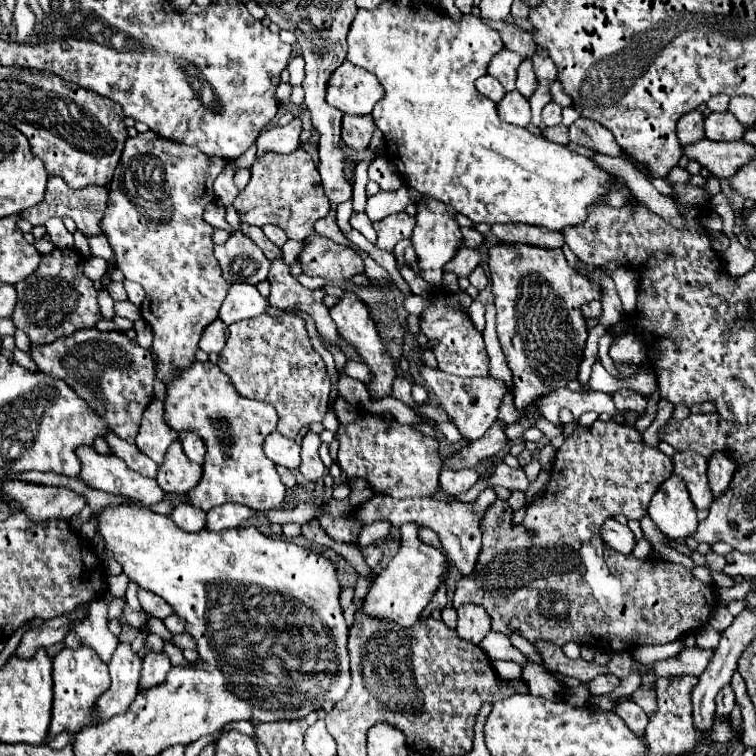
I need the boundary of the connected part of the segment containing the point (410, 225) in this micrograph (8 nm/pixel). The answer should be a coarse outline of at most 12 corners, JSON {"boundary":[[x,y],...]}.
{"boundary":[[395,213],[375,221],[377,247],[393,251],[399,239],[411,237],[415,219]]}

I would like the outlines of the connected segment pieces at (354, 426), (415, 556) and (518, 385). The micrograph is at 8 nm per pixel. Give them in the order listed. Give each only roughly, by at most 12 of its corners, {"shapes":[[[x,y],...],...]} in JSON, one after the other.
{"shapes":[[[377,417],[339,425],[337,459],[395,499],[435,497],[439,443]],[[405,523],[401,547],[363,611],[399,625],[419,619],[447,585],[449,559]],[[561,249],[487,251],[515,407],[577,379],[597,285]]]}

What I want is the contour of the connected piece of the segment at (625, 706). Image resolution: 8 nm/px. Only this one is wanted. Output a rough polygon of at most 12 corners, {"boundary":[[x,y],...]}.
{"boundary":[[621,703],[615,713],[635,735],[643,735],[647,715],[635,703]]}

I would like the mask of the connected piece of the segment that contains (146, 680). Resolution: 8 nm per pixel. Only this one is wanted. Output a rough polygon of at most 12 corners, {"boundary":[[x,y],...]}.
{"boundary":[[147,653],[141,687],[163,683],[171,669],[167,653]]}

